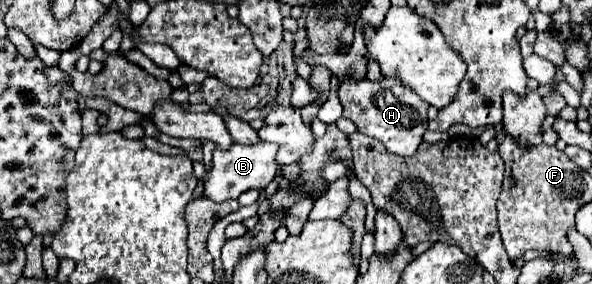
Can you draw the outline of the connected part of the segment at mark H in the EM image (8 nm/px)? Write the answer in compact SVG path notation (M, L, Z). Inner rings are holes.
M345 77L339 87L339 99L343 105L343 117L351 119L357 125L357 131L369 137L379 139L387 151L401 155L401 157L411 157L419 143L423 141L423 133L427 131L427 109L429 103L419 99L409 87L403 87L399 79L353 79Z

